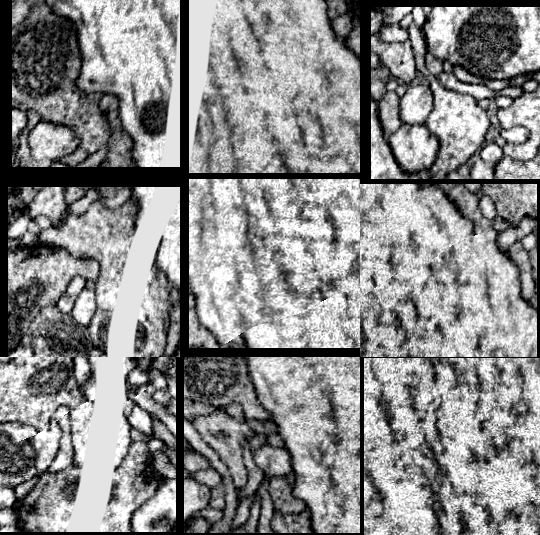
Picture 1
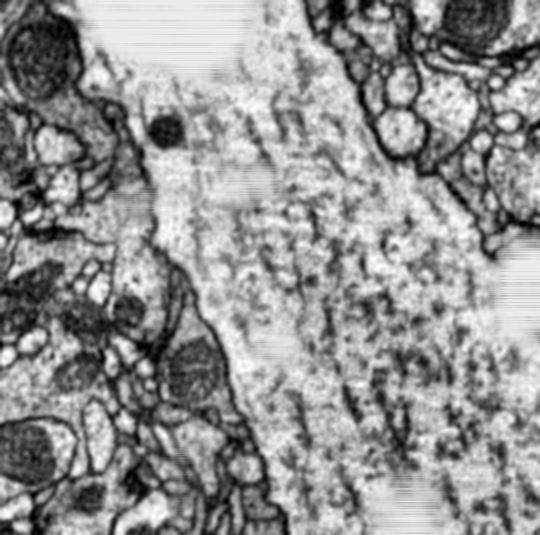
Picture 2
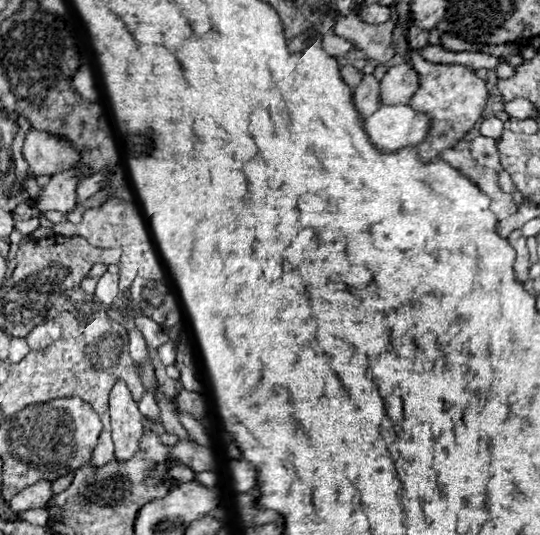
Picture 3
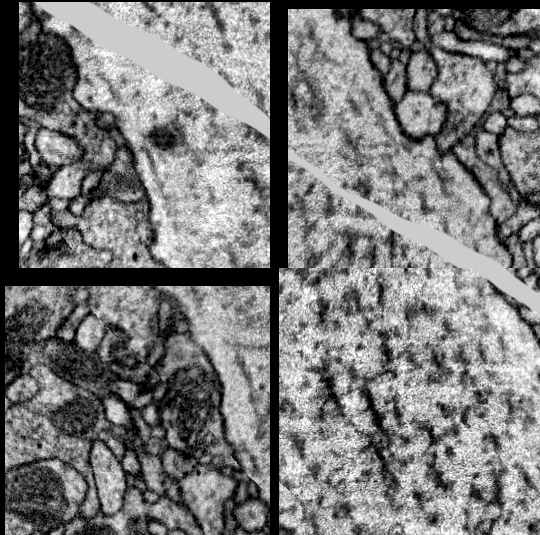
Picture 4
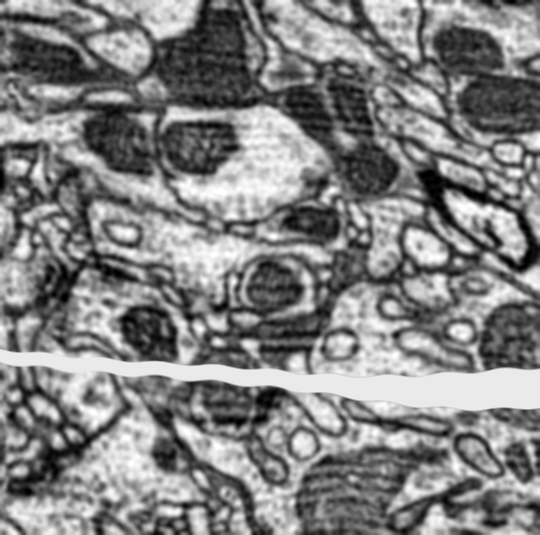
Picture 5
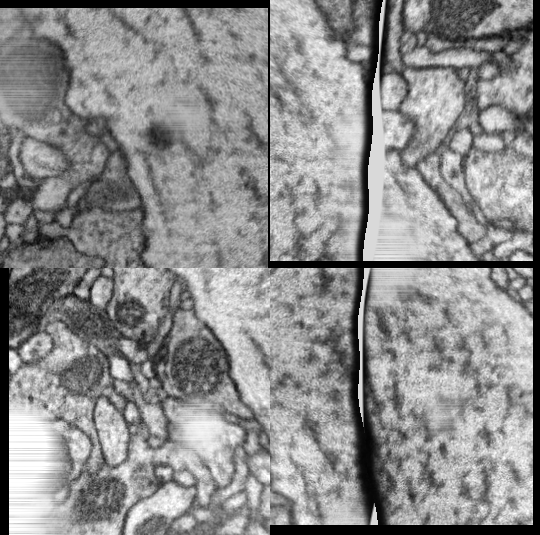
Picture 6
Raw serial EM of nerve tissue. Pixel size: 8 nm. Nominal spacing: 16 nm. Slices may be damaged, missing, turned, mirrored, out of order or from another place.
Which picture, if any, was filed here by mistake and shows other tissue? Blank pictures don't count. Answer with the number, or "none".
5

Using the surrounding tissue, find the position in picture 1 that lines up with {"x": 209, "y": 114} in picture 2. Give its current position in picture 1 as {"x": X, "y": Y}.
{"x": 226, "y": 106}

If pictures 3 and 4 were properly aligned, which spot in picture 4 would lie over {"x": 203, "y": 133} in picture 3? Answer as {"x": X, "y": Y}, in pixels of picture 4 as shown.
{"x": 222, "y": 123}

